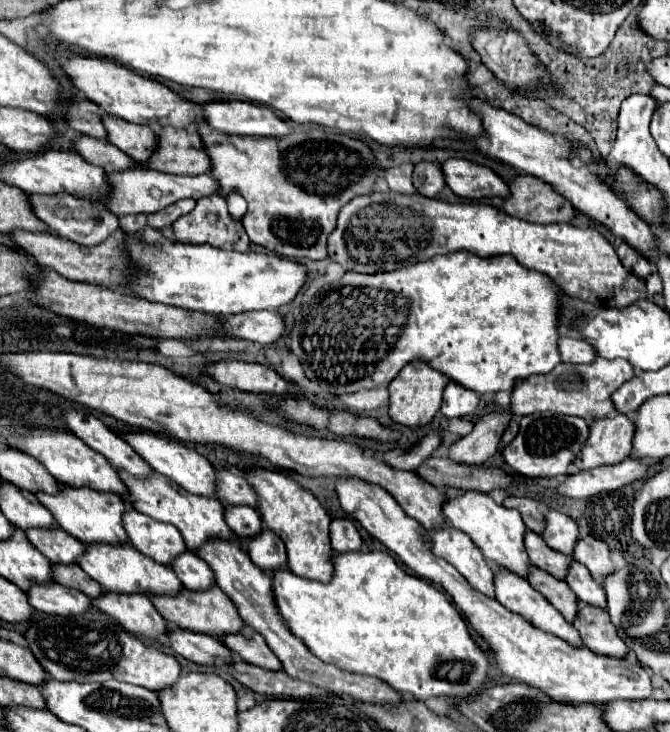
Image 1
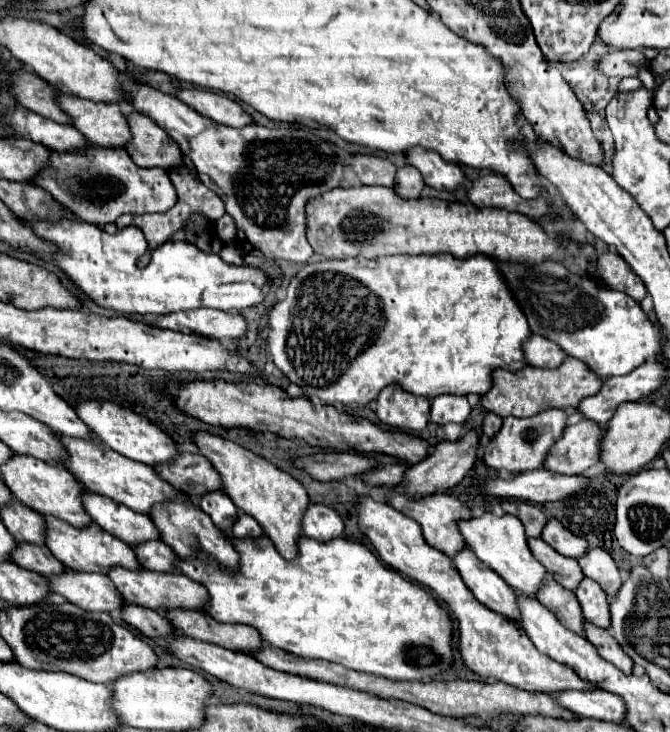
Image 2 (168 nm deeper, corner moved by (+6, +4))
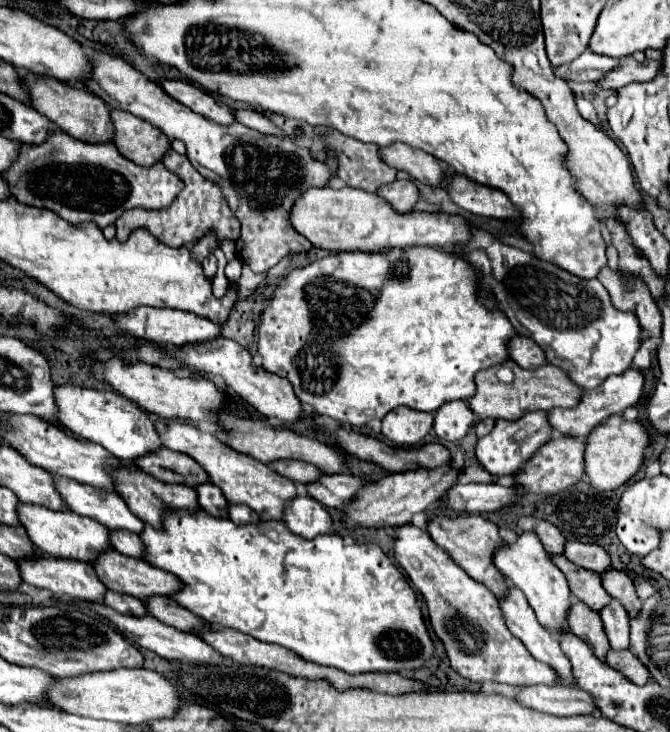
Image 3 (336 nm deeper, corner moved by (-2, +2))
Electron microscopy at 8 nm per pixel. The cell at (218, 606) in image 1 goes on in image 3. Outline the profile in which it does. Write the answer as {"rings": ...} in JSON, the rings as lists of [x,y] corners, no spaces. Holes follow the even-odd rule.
{"rings":[[[116,550],[106,552],[106,556],[98,556],[98,564],[92,564],[92,566],[108,590],[130,594],[140,600],[146,600],[148,596],[154,596],[154,594],[170,596],[174,590],[180,588],[180,582],[176,576],[164,570],[158,570],[156,566],[150,566],[144,560],[122,556]]]}

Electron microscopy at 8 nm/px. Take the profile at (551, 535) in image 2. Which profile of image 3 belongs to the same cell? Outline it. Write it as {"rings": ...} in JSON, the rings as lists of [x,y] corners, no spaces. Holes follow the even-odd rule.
{"rings":[[[566,542],[566,552],[564,556],[574,562],[580,568],[592,570],[596,574],[604,574],[610,570],[610,556],[604,548],[598,544],[584,544],[584,542]]]}

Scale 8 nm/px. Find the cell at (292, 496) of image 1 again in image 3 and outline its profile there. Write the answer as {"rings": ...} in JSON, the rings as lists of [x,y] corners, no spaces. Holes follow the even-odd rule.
{"rings":[[[168,422],[164,432],[160,432],[160,440],[166,448],[182,452],[194,458],[208,474],[210,482],[216,484],[230,504],[246,504],[250,506],[260,520],[282,520],[284,506],[290,498],[296,496],[296,486],[292,480],[276,474],[266,464],[254,460],[252,456],[234,452],[224,442],[220,442],[214,434],[206,434],[184,422]]]}

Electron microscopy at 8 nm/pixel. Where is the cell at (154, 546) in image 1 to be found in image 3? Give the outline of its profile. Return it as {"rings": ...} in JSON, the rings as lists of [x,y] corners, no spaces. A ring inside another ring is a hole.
{"rings":[[[54,478],[54,488],[72,512],[88,516],[110,530],[122,528],[140,534],[144,528],[144,522],[128,510],[116,492],[102,492],[100,488],[90,488],[66,478]]]}

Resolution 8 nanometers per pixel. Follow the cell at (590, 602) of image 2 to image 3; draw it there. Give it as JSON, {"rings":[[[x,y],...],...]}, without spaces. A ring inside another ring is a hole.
{"rings":[[[612,600],[602,612],[602,622],[604,622],[604,630],[608,634],[608,640],[612,644],[614,650],[626,650],[630,648],[630,620],[628,620],[628,612],[626,608],[622,608],[622,604],[618,604],[618,600]]]}

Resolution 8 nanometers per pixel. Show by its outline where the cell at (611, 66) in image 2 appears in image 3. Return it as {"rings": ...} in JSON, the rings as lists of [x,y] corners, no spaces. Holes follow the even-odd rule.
{"rings":[[[586,50],[582,56],[578,56],[578,60],[554,68],[554,74],[566,82],[594,82],[600,80],[612,68],[616,68],[616,64],[618,64],[616,58],[598,56]]]}

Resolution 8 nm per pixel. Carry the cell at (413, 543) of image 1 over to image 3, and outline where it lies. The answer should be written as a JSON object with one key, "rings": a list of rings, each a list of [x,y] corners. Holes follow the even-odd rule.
{"rings":[[[406,524],[402,528],[396,528],[396,534],[398,534],[398,538],[394,540],[394,556],[396,556],[398,564],[404,568],[404,572],[408,574],[408,578],[412,580],[412,584],[422,592],[426,606],[428,606],[432,630],[444,644],[450,666],[462,678],[468,678],[472,682],[494,680],[494,682],[512,684],[512,686],[524,686],[524,684],[550,684],[552,686],[552,684],[556,684],[556,680],[558,680],[556,672],[552,672],[550,666],[534,660],[530,656],[530,652],[526,650],[526,646],[506,628],[506,622],[502,620],[502,610],[498,608],[498,598],[484,584],[472,580],[458,564],[454,564],[454,560],[450,560],[450,554],[444,552],[430,538],[430,534],[426,530]]]}

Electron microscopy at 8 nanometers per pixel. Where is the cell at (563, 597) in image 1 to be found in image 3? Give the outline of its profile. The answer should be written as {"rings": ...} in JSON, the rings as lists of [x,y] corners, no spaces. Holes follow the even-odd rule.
{"rings":[[[574,602],[568,614],[568,626],[574,636],[584,640],[592,648],[596,658],[600,660],[606,658],[606,652],[610,650],[610,642],[606,640],[606,632],[598,612],[586,608],[586,604],[582,602]]]}

